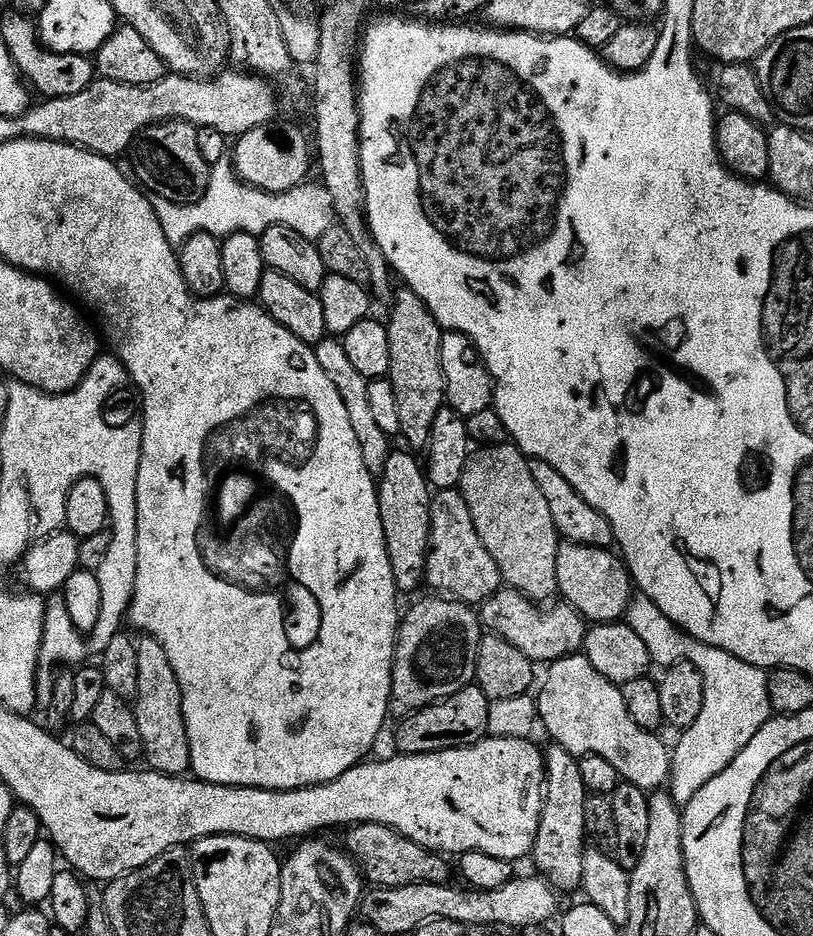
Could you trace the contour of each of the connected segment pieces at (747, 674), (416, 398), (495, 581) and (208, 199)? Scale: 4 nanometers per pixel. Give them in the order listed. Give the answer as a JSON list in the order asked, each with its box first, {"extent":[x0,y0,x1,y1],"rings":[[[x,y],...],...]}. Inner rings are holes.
[{"extent":[626,594,774,806],"rings":[[[640,594],[633,599],[632,603],[628,605],[626,622],[632,627],[634,634],[638,634],[638,638],[642,638],[642,643],[645,644],[646,650],[650,650],[652,657],[672,656],[668,658],[689,660],[702,674],[704,683],[702,714],[698,714],[698,722],[694,722],[679,733],[680,741],[677,742],[676,748],[674,744],[671,749],[670,795],[675,804],[683,806],[692,801],[694,794],[698,794],[698,790],[702,790],[702,786],[706,786],[706,782],[718,778],[718,774],[722,774],[722,770],[726,770],[730,766],[730,762],[734,762],[734,758],[738,758],[738,754],[742,754],[742,750],[746,750],[746,746],[750,746],[750,738],[754,738],[754,734],[758,734],[758,730],[762,730],[762,726],[766,726],[766,722],[772,719],[774,713],[770,706],[768,672],[750,662],[742,662],[742,658],[730,654],[726,650],[718,650],[714,646],[698,642],[690,633],[683,632],[678,625],[670,622],[670,618],[666,618],[666,614],[662,614],[662,610],[658,610],[658,606],[654,606],[654,602],[649,596]]]},{"extent":[387,286,446,450],"rings":[[[406,286],[395,293],[392,317],[387,317],[390,338],[390,370],[387,379],[392,381],[398,397],[398,415],[402,422],[400,436],[412,450],[427,449],[434,418],[446,406],[444,375],[442,374],[442,329],[430,314],[426,302]]]},{"extent":[424,487,502,606],"rings":[[[459,487],[439,489],[431,497],[430,532],[428,557],[425,562],[424,580],[437,593],[447,594],[453,600],[461,600],[463,604],[479,606],[489,600],[502,587],[498,562],[490,558],[490,550],[482,546],[482,538],[478,538],[478,530],[474,530],[474,522],[470,518],[470,506],[466,506],[466,498]]]},{"extent":[152,158,334,246],"rings":[[[225,158],[210,168],[208,189],[197,204],[171,204],[166,198],[152,196],[152,209],[162,226],[162,234],[173,246],[185,244],[195,232],[208,232],[217,238],[227,238],[236,232],[259,234],[270,226],[286,226],[302,238],[320,240],[326,230],[333,227],[334,209],[330,194],[323,186],[305,182],[299,188],[285,192],[264,192],[251,188],[240,179],[231,159]]]}]

